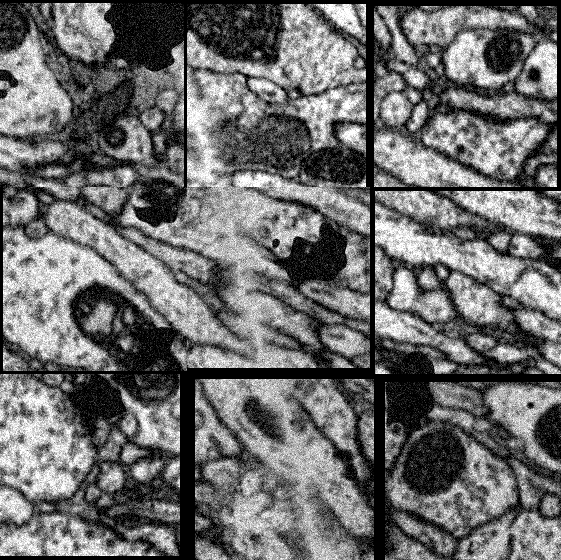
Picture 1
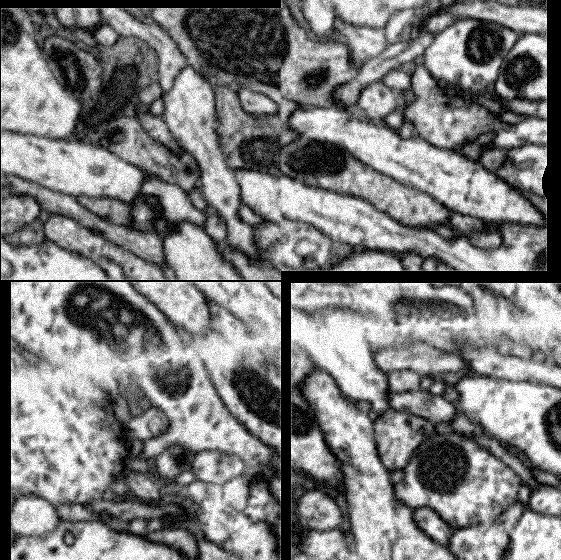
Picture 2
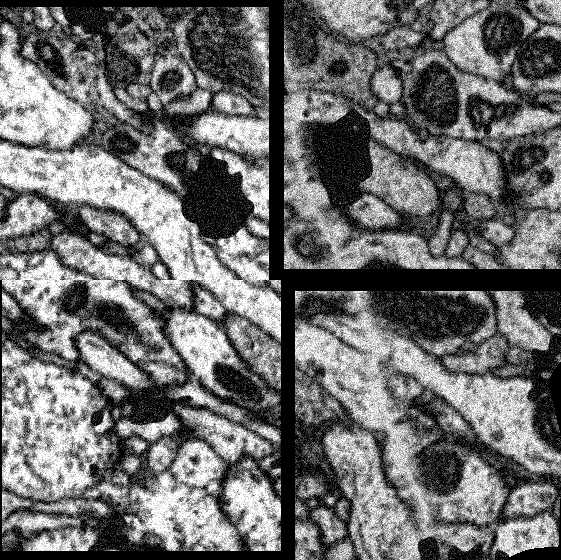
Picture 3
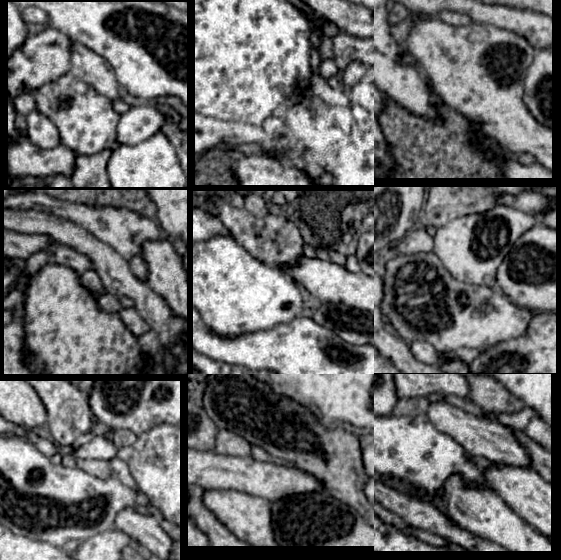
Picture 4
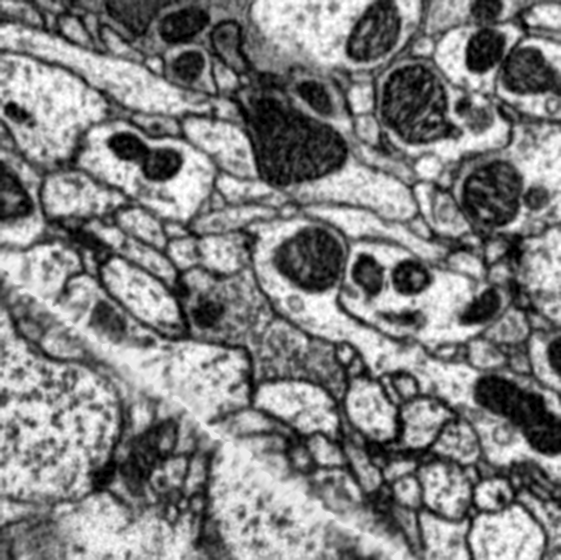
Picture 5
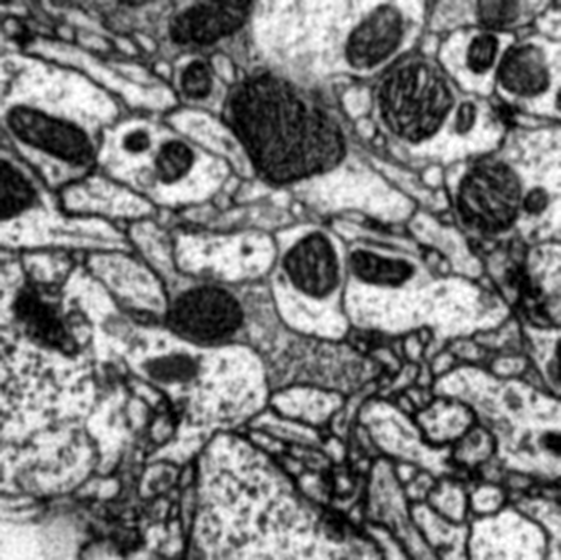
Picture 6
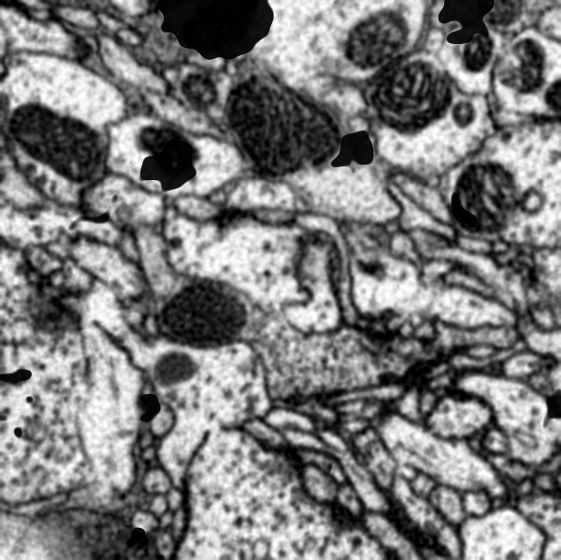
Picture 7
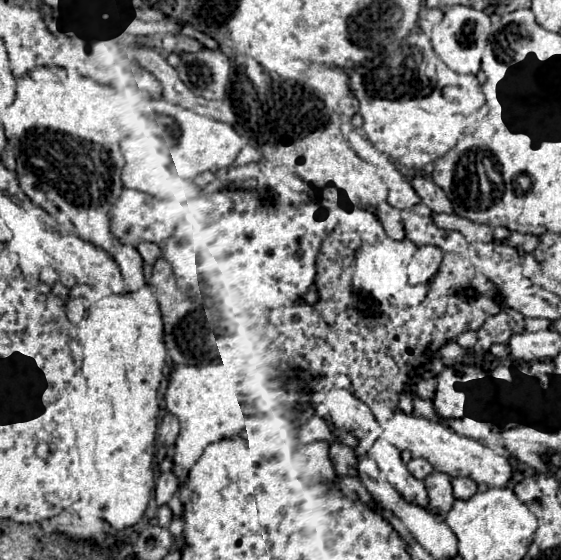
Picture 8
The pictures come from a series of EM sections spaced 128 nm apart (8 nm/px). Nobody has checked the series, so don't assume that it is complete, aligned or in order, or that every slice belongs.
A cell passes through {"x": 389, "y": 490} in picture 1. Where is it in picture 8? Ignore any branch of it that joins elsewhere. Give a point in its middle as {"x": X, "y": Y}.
{"x": 438, "y": 484}

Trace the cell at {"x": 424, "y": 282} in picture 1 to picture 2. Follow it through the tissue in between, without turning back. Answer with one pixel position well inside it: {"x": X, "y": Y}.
{"x": 413, "y": 263}

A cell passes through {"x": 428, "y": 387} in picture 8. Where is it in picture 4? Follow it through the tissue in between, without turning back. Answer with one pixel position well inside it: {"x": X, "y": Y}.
{"x": 32, "y": 15}

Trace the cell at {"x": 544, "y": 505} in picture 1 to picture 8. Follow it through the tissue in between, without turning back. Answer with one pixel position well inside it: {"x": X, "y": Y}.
{"x": 465, "y": 489}

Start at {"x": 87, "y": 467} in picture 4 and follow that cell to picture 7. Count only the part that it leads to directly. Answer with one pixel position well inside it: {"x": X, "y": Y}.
{"x": 413, "y": 218}

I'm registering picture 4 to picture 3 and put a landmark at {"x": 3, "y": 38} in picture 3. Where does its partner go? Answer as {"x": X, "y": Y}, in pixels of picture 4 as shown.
{"x": 205, "y": 214}

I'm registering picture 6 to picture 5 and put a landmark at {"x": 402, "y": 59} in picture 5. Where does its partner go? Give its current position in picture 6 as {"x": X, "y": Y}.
{"x": 406, "y": 62}

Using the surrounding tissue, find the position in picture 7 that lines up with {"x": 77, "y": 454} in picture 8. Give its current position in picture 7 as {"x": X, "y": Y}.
{"x": 71, "y": 437}

